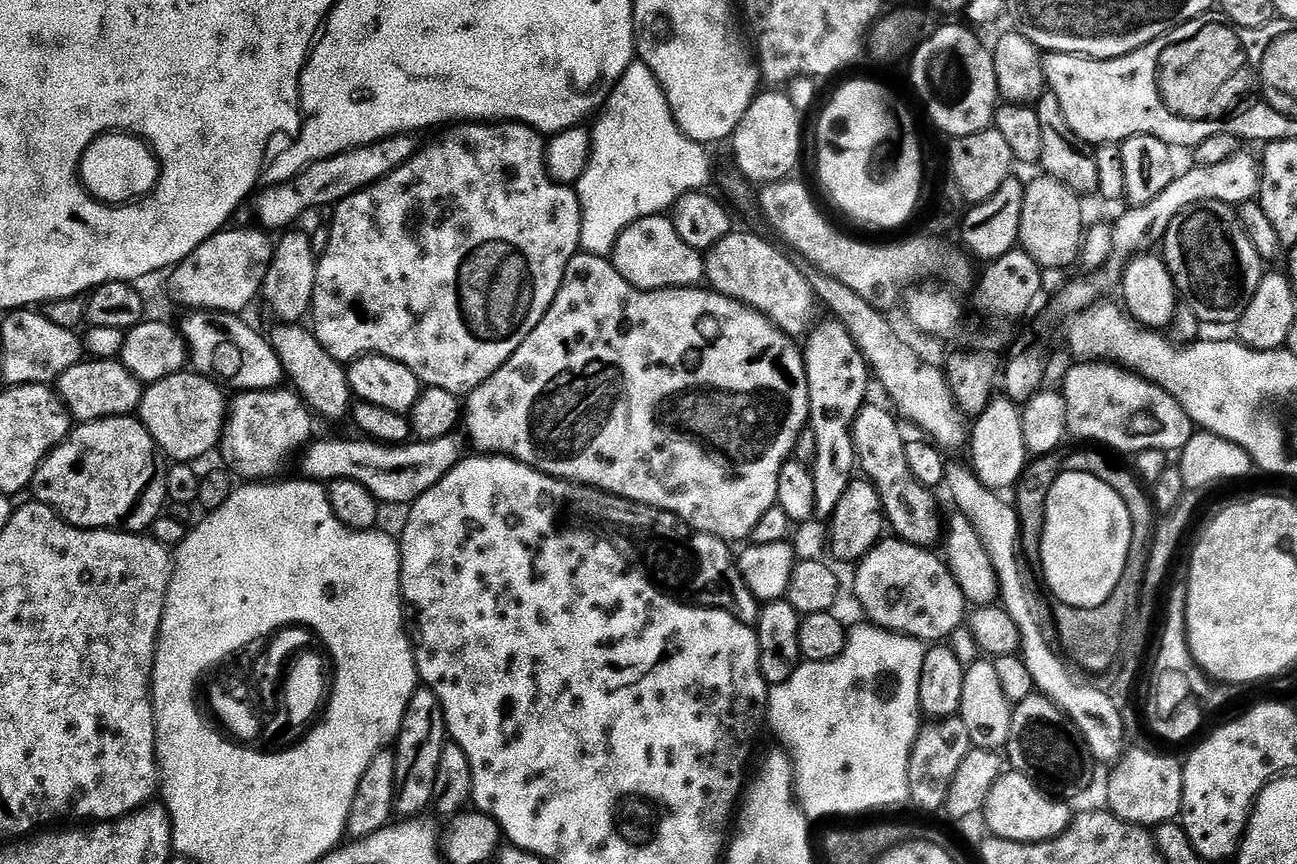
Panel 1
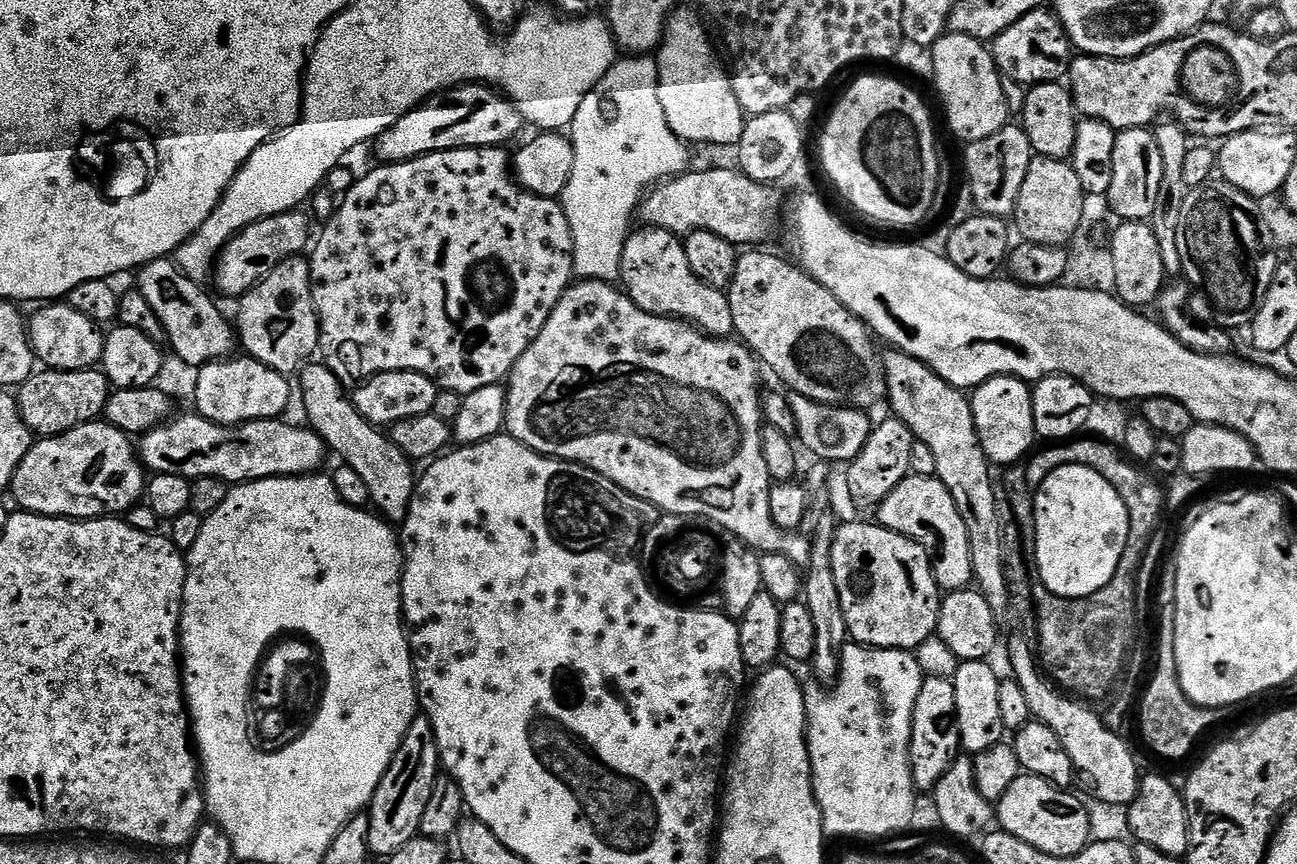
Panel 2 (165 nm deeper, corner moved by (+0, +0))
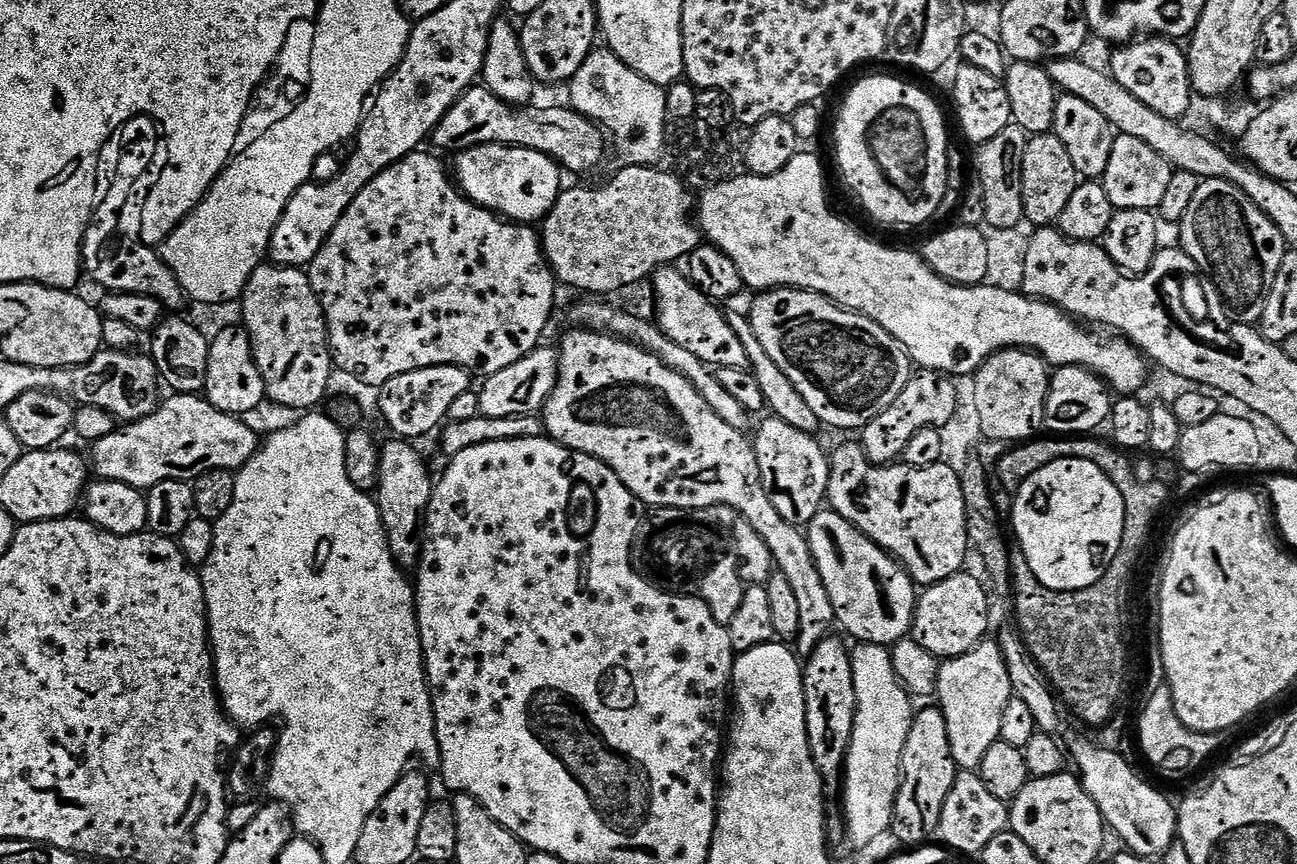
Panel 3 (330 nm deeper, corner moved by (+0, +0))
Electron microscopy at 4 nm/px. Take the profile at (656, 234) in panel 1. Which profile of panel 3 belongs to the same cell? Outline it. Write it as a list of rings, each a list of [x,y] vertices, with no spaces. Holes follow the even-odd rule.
[[[669,266],[656,271],[656,315],[658,325],[670,339],[685,350],[690,350],[695,358],[713,369],[742,368],[747,369],[746,349],[739,340],[739,335],[732,329],[727,315],[718,309],[717,301],[697,288],[691,279],[679,267]]]

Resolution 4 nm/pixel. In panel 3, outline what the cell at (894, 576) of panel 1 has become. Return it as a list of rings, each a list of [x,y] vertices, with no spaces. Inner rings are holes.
[[[828,508],[807,525],[806,535],[834,606],[836,621],[856,641],[889,647],[911,633],[918,588],[899,561],[858,531],[848,519]]]

